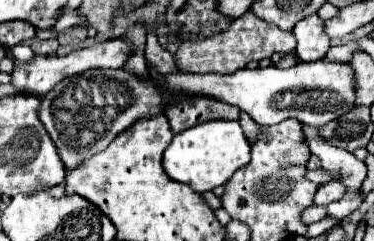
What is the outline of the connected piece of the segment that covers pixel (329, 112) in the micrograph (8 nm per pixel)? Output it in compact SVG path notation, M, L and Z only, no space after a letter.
M329 59L297 63L291 69L279 69L273 65L267 69L239 69L227 75L169 73L163 75L161 83L155 83L153 77L139 79L137 75L123 69L91 69L85 73L85 77L89 77L89 99L81 101L81 97L75 95L77 83L69 79L43 95L39 105L39 119L55 143L67 171L71 167L77 169L79 163L103 151L119 133L127 131L133 123L163 113L167 105L187 95L203 95L235 105L259 125L277 125L285 119L297 119L299 123L321 127L323 123L329 123L357 109L353 67L349 63L337 63Z

